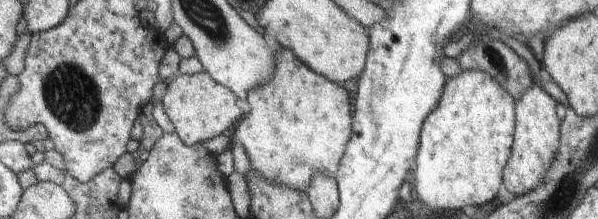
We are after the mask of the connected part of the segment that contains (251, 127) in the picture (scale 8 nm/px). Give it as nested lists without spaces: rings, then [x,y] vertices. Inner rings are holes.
[[[275,45],[277,48],[277,76],[273,82],[255,88],[248,97],[251,107],[249,114],[235,132],[236,140],[246,149],[249,162],[270,180],[291,185],[307,191],[313,183],[315,172],[323,170],[336,178],[339,164],[347,152],[351,136],[351,106],[349,94],[335,81],[329,80],[306,62],[303,62],[291,48]]]

